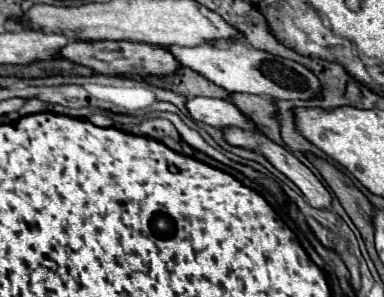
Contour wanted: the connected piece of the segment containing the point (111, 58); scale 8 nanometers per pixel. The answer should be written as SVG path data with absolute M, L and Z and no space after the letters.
M69 42L63 50L61 50L65 60L83 64L91 70L95 70L97 74L107 74L107 76L167 76L173 74L179 64L177 60L161 46L151 46L151 44L141 44L141 42Z

